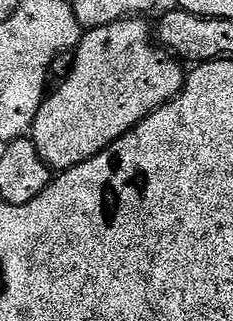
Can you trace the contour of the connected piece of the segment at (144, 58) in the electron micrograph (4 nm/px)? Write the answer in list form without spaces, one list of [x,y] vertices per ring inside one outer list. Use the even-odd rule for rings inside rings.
[[[142,16],[128,17],[94,30],[86,30],[81,35],[81,42],[72,54],[74,63],[70,66],[70,75],[63,80],[58,94],[47,93],[32,129],[34,146],[51,171],[71,170],[73,166],[96,157],[101,150],[108,150],[115,140],[125,136],[133,126],[138,126],[148,115],[173,102],[181,94],[186,84],[186,74],[169,53],[156,45],[151,23],[149,26],[146,20]]]

